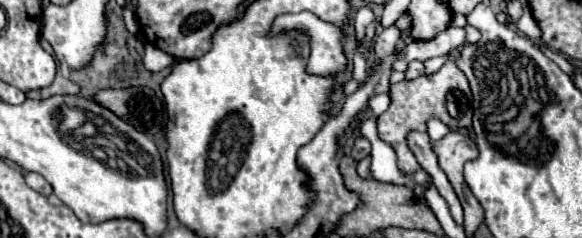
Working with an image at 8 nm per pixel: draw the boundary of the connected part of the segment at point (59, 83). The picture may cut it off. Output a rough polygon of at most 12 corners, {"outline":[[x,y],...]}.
{"outline":[[58,73],[52,85],[26,93],[28,99],[80,95],[76,83]]}

